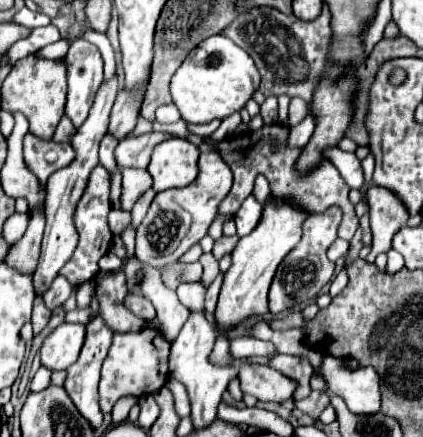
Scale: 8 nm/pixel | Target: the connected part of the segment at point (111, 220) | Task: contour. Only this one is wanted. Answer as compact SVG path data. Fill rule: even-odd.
M112 209L111 212L108 215L108 224L110 227L110 230L113 233L113 239L114 242L114 236L120 236L120 233L124 230L124 228L130 223L131 221L131 213L128 211L124 211L122 209Z

